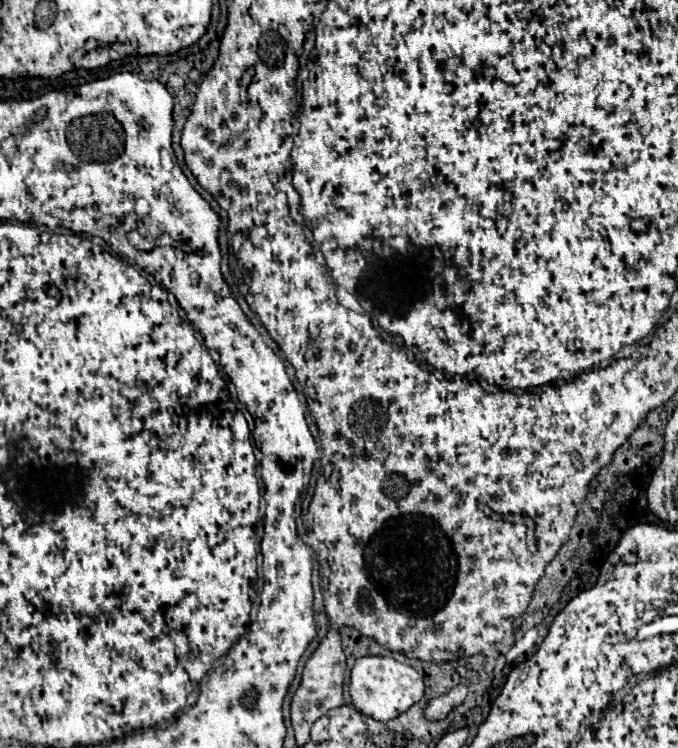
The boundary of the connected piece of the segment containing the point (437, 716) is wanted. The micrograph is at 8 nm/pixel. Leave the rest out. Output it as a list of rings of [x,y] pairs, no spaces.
[[[451,688],[447,694],[443,694],[443,696],[439,696],[439,698],[435,698],[435,700],[429,702],[429,706],[425,710],[427,718],[429,720],[441,720],[441,718],[445,718],[457,704],[461,704],[465,700],[465,696],[467,696],[467,692],[459,694],[455,688]]]

